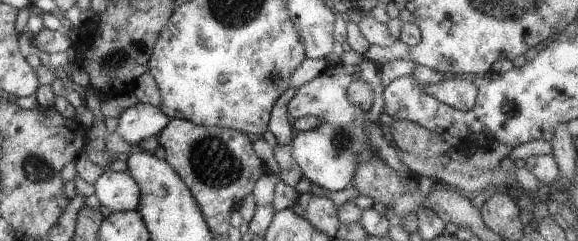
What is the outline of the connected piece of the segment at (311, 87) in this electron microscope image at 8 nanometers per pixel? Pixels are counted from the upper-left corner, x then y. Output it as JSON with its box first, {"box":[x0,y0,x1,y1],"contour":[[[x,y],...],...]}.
{"box":[289,58,384,192],"contour":[[[364,58],[357,65],[347,65],[342,62],[336,65],[328,63],[317,77],[301,85],[289,102],[289,114],[293,117],[316,112],[317,117],[323,121],[318,128],[299,131],[290,144],[291,154],[301,168],[302,176],[305,176],[314,188],[319,186],[331,192],[349,188],[354,182],[358,168],[357,152],[369,149],[369,152],[376,154],[376,149],[371,150],[370,134],[364,127],[364,121],[379,120],[379,114],[384,112],[384,108],[381,108],[379,102],[375,102],[370,106],[371,110],[365,112],[359,106],[351,104],[347,98],[347,89],[356,78],[365,80],[375,90],[383,90],[381,66],[371,59]]]}

